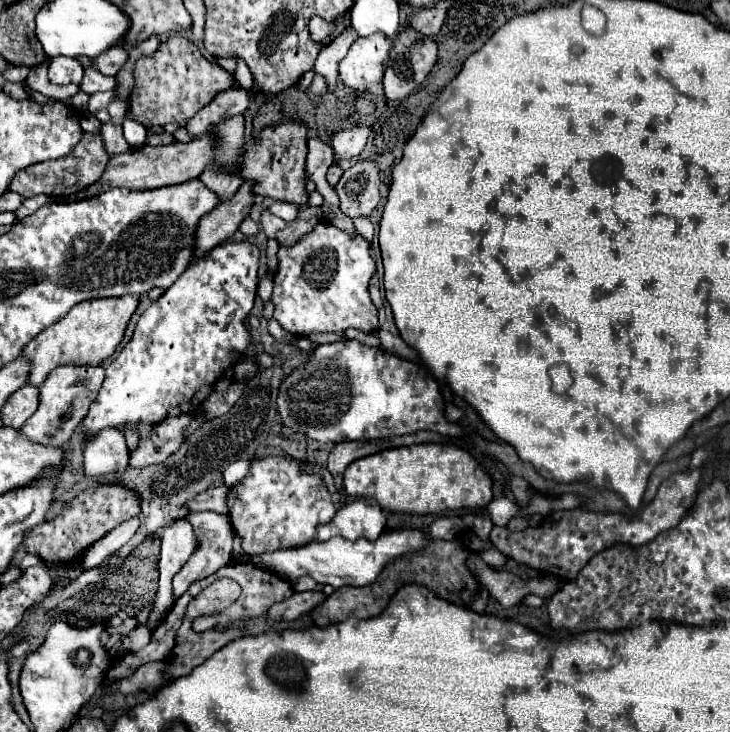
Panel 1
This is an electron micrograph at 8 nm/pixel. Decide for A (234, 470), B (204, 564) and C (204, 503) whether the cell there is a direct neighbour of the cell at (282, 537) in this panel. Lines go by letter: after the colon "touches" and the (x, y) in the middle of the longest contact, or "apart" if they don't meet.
A: touches (244, 476)
B: touches (231, 524)
C: touches (226, 500)

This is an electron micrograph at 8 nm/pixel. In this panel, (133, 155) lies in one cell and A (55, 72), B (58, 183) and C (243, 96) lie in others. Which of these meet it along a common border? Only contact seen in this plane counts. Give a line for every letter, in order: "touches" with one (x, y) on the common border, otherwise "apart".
A: apart
B: touches (103, 172)
C: touches (198, 137)

